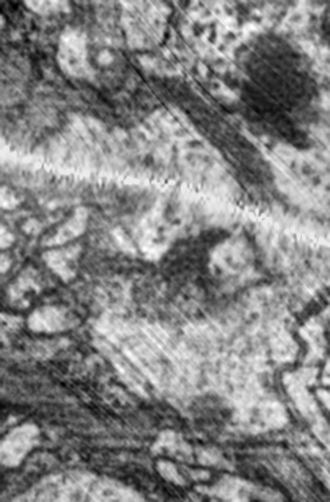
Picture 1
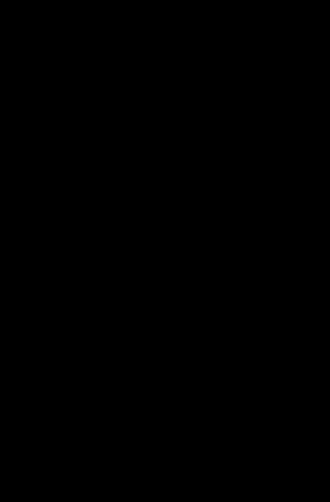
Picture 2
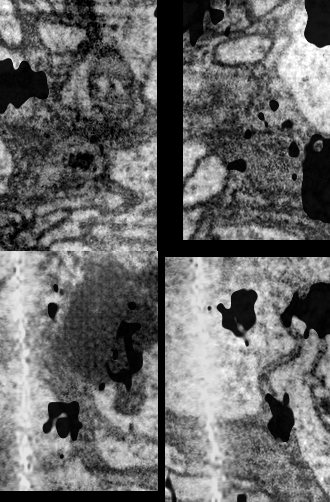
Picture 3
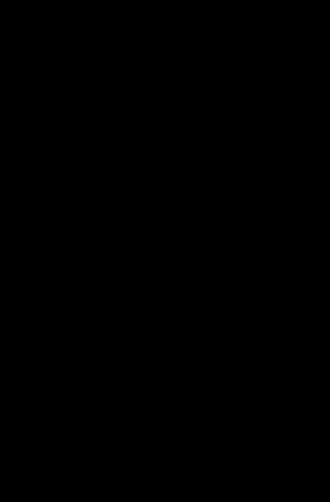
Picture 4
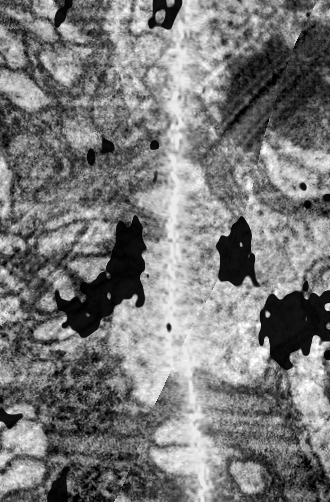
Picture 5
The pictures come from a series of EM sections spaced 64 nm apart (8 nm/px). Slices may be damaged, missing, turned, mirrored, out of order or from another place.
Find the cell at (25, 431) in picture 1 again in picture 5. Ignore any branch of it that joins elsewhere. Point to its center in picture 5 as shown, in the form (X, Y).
(28, 440)

